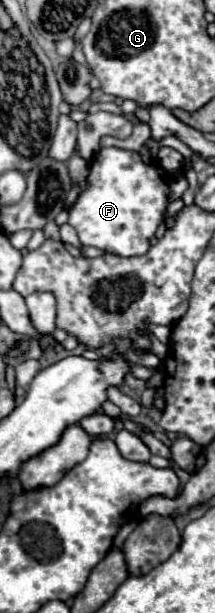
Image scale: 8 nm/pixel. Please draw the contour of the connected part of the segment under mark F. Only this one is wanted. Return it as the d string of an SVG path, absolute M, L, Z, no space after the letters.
M100 148L90 164L86 176L86 188L78 196L76 204L68 210L68 224L78 232L78 238L84 246L94 246L116 256L142 256L150 248L150 238L162 222L162 216L168 208L168 172L158 164L142 162L142 156L132 150L122 148Z

